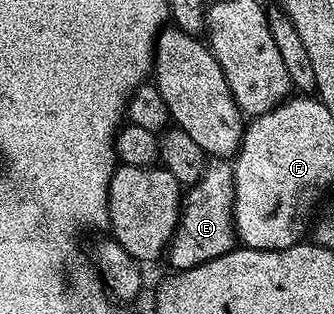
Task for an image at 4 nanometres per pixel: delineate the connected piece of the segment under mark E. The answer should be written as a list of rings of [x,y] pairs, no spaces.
[[[210,161],[197,185],[188,187],[183,198],[181,219],[167,247],[167,259],[169,258],[174,271],[190,270],[199,264],[215,260],[231,252],[238,245],[237,228],[233,224],[234,200],[233,162]]]

